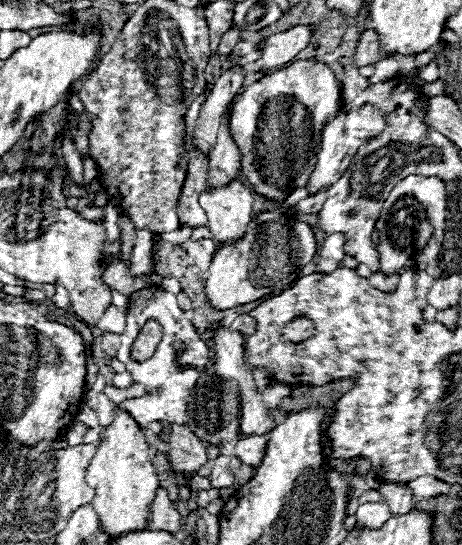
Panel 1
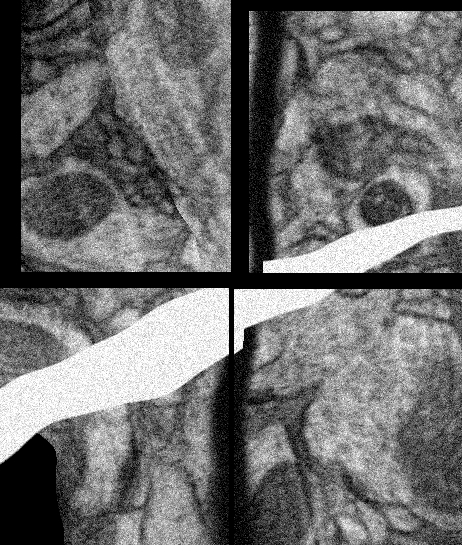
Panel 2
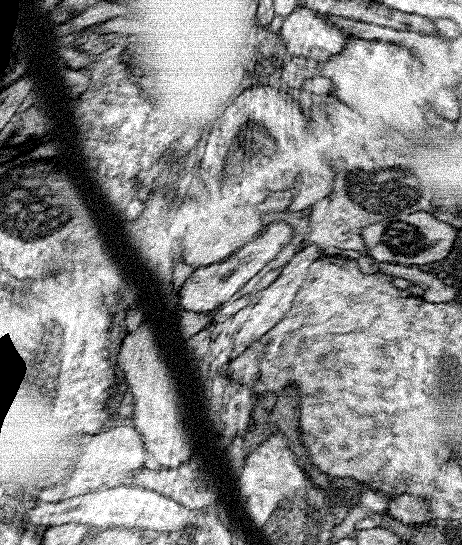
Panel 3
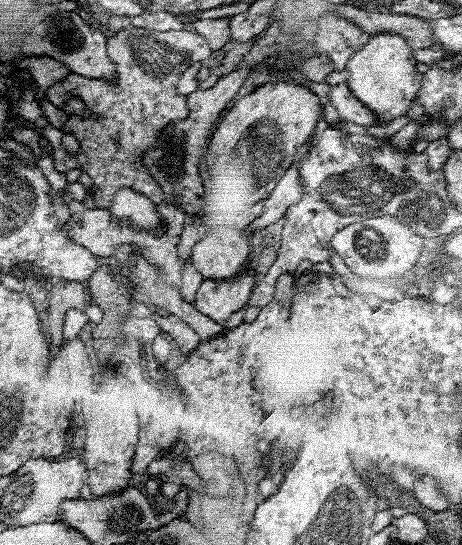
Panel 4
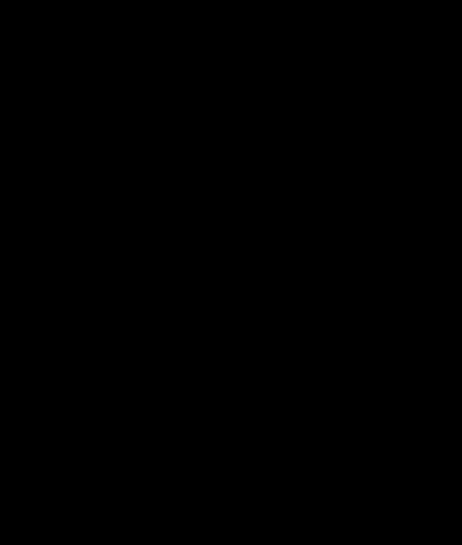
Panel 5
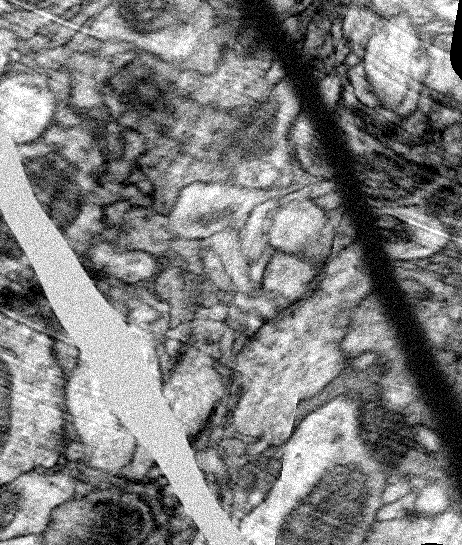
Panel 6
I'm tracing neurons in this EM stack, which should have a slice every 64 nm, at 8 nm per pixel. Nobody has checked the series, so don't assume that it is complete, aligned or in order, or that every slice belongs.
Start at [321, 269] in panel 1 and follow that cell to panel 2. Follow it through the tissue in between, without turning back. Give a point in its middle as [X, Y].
[295, 230]

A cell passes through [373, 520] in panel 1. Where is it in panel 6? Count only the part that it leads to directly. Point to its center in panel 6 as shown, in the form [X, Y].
[432, 502]

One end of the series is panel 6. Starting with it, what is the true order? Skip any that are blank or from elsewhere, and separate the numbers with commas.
6, 4, 3, 2, 1

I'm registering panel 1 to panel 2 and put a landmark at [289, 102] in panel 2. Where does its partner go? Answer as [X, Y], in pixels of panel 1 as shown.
[326, 142]

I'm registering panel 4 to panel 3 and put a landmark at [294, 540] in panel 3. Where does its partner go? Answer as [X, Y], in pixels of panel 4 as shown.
[344, 525]

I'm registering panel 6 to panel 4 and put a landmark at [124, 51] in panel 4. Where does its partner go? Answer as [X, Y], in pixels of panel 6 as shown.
[217, 32]

